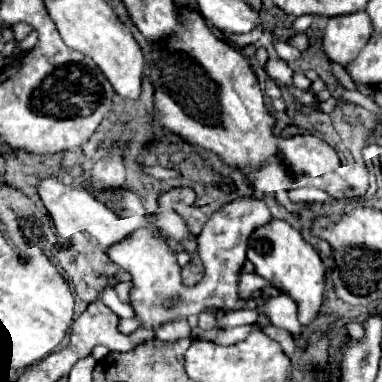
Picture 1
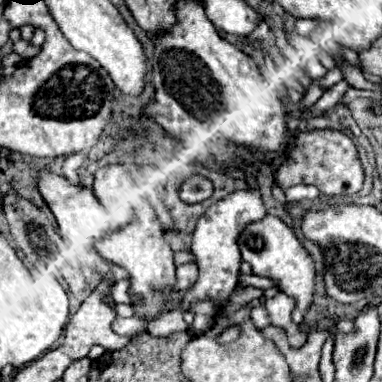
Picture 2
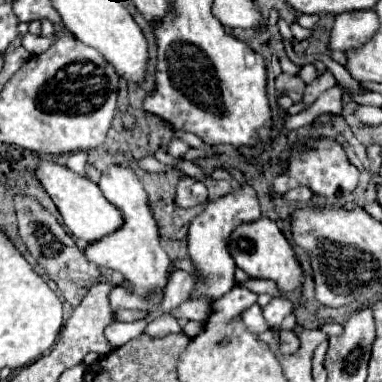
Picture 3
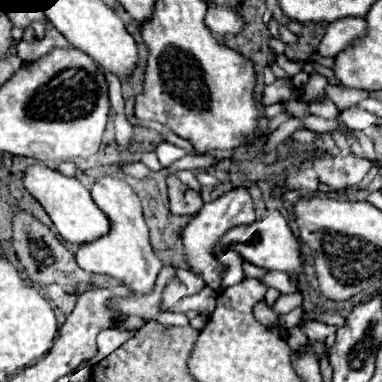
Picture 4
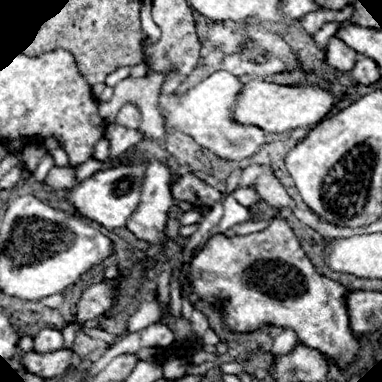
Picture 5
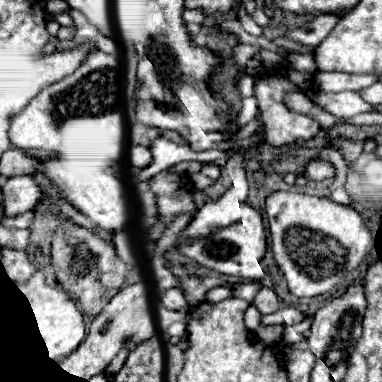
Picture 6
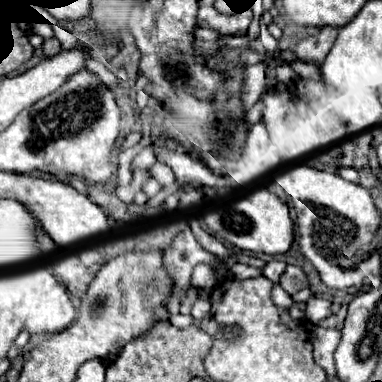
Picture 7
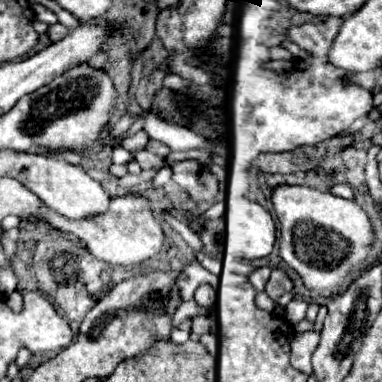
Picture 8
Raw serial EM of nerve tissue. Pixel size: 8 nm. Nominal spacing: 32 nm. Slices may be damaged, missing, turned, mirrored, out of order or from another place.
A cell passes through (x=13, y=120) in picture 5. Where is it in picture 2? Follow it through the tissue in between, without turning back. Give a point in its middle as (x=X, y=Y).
(x=252, y=376)

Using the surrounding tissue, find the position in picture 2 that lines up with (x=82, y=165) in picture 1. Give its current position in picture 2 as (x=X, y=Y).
(x=87, y=166)

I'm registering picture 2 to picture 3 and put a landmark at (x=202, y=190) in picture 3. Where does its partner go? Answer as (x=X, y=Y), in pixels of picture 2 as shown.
(x=209, y=185)

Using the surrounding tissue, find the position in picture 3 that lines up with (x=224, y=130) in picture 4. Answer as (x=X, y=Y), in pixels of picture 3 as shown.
(x=231, y=123)

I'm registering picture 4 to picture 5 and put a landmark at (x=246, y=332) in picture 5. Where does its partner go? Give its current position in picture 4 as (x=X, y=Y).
(x=239, y=57)

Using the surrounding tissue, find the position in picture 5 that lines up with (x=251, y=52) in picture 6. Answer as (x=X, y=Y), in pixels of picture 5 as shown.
(x=218, y=348)

